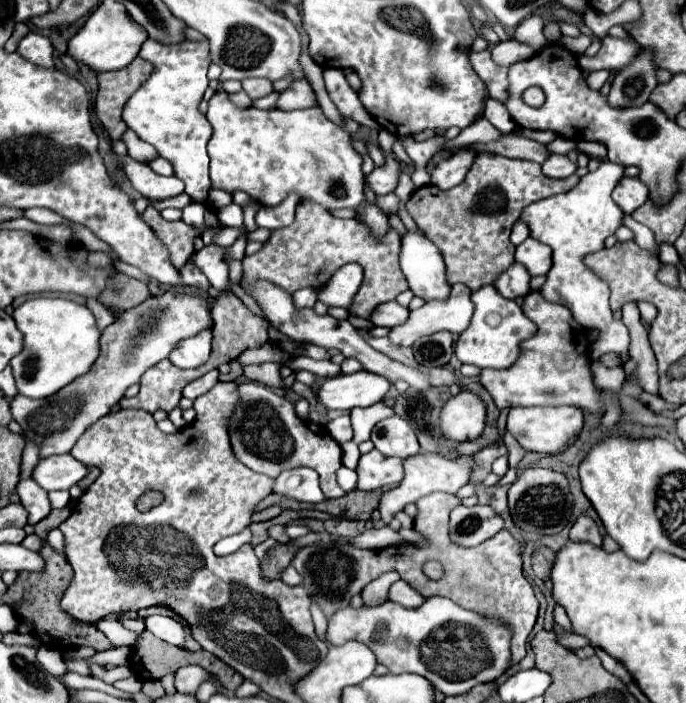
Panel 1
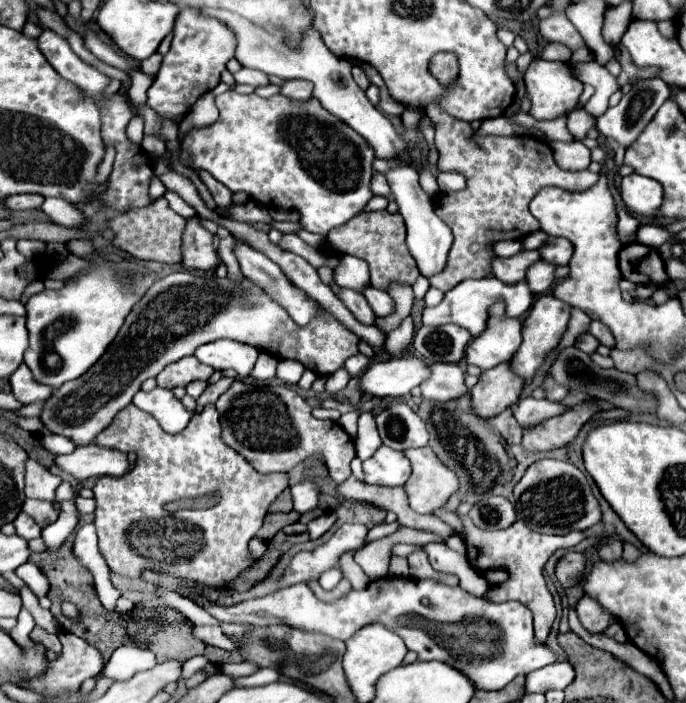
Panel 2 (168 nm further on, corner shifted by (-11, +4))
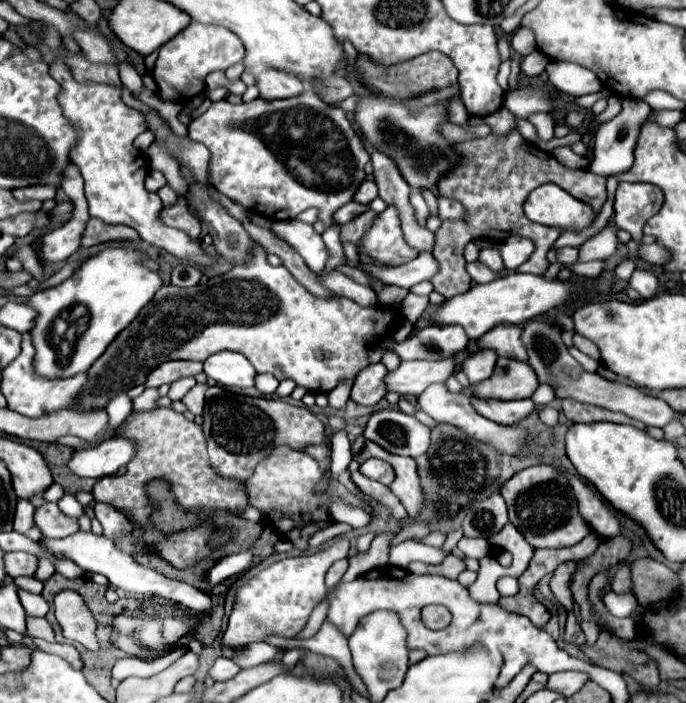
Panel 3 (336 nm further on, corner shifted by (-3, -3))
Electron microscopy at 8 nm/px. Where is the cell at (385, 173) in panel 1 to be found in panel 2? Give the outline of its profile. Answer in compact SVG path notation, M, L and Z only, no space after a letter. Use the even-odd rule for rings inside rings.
M374 172L374 176L372 176L372 184L370 184L370 190L372 190L372 194L376 194L376 196L390 198L390 186L388 186L388 182L386 182L386 176L380 174L380 172Z

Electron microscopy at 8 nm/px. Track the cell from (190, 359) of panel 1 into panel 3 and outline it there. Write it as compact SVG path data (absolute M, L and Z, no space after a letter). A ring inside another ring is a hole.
M234 351L210 355L204 361L204 373L224 387L252 387L256 375L252 363L242 353Z

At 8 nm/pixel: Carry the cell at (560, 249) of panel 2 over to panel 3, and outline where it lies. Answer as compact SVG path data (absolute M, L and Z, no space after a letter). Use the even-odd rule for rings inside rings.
M562 247L556 251L556 261L564 265L572 265L578 259L578 249L576 247Z

